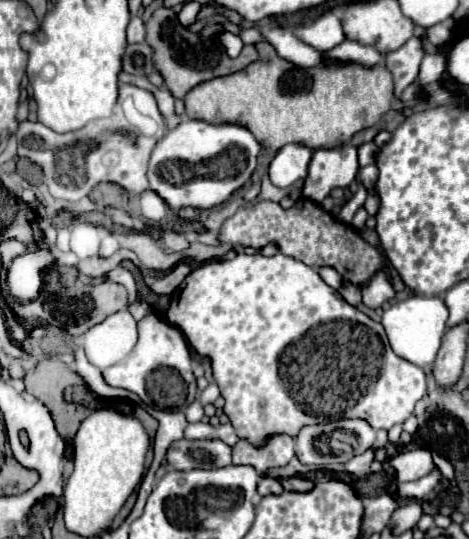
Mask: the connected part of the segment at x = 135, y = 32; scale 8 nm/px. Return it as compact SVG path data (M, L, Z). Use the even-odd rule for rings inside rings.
M132 16L130 22L128 22L128 28L126 28L126 40L128 44L136 44L136 42L144 42L144 24L138 16Z

